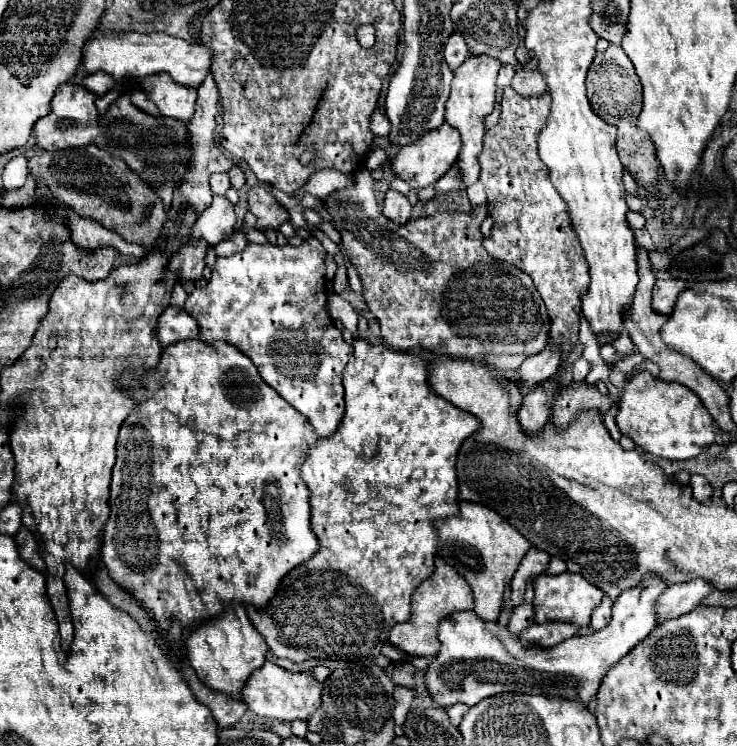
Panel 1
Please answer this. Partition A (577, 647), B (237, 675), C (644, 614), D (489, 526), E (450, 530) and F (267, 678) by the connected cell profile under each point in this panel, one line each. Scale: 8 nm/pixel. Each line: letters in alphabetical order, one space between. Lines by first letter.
A C
B
D E
F

